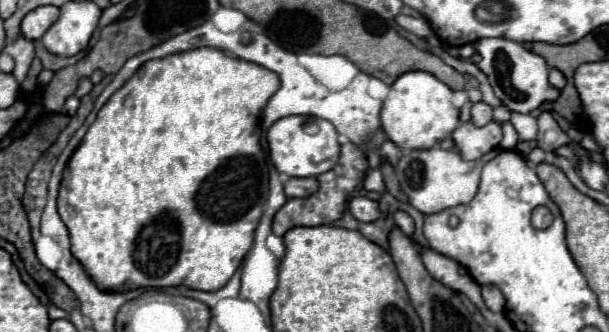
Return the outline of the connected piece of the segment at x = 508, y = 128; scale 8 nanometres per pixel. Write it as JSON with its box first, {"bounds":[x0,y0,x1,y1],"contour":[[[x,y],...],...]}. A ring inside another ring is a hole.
{"bounds":[501,121,519,149],"contour":[[[507,121],[507,123],[501,123],[501,129],[503,129],[503,141],[501,141],[501,147],[503,147],[503,149],[515,149],[515,145],[519,143],[519,137],[517,137],[515,127]]]}

